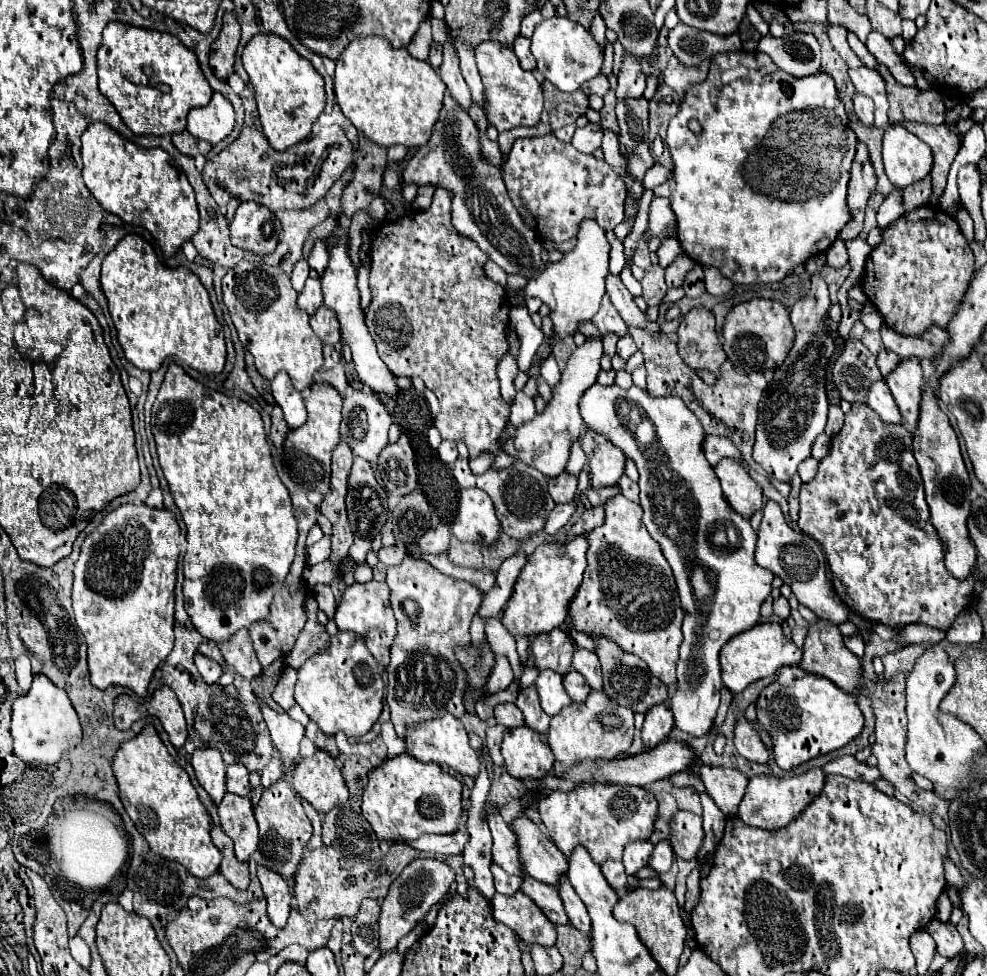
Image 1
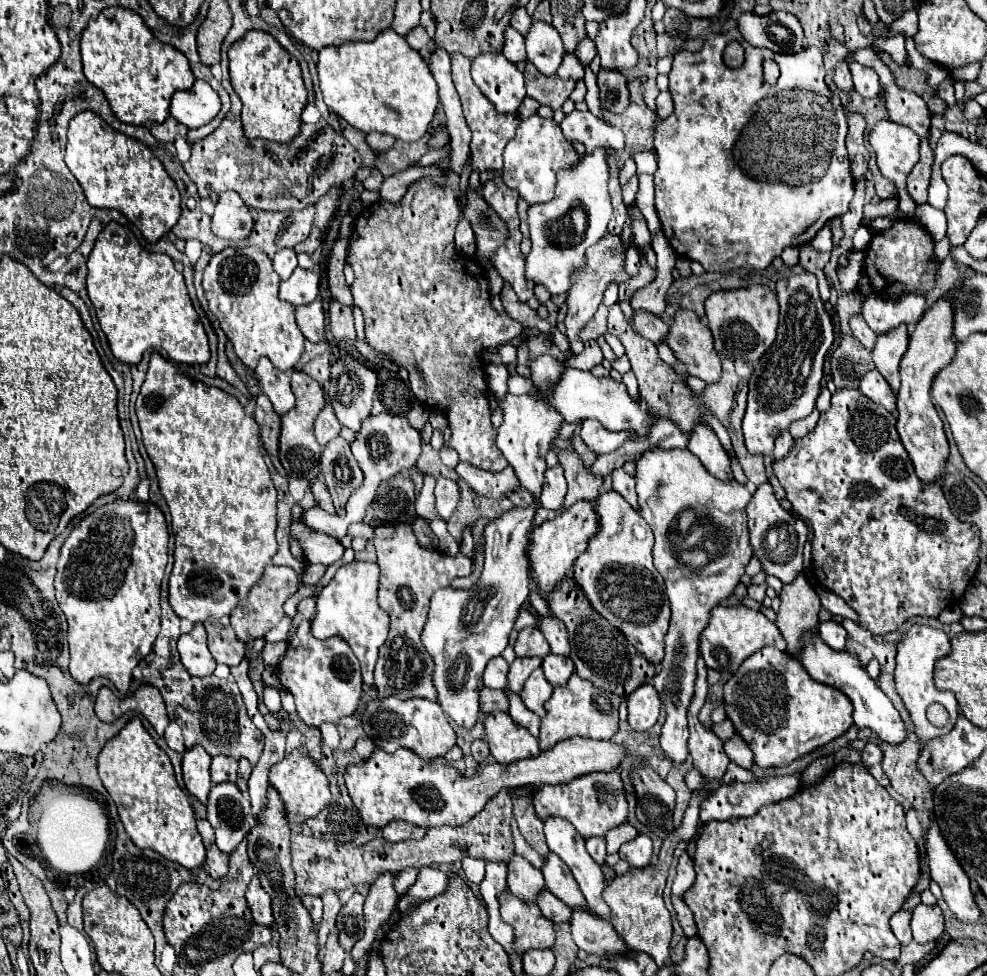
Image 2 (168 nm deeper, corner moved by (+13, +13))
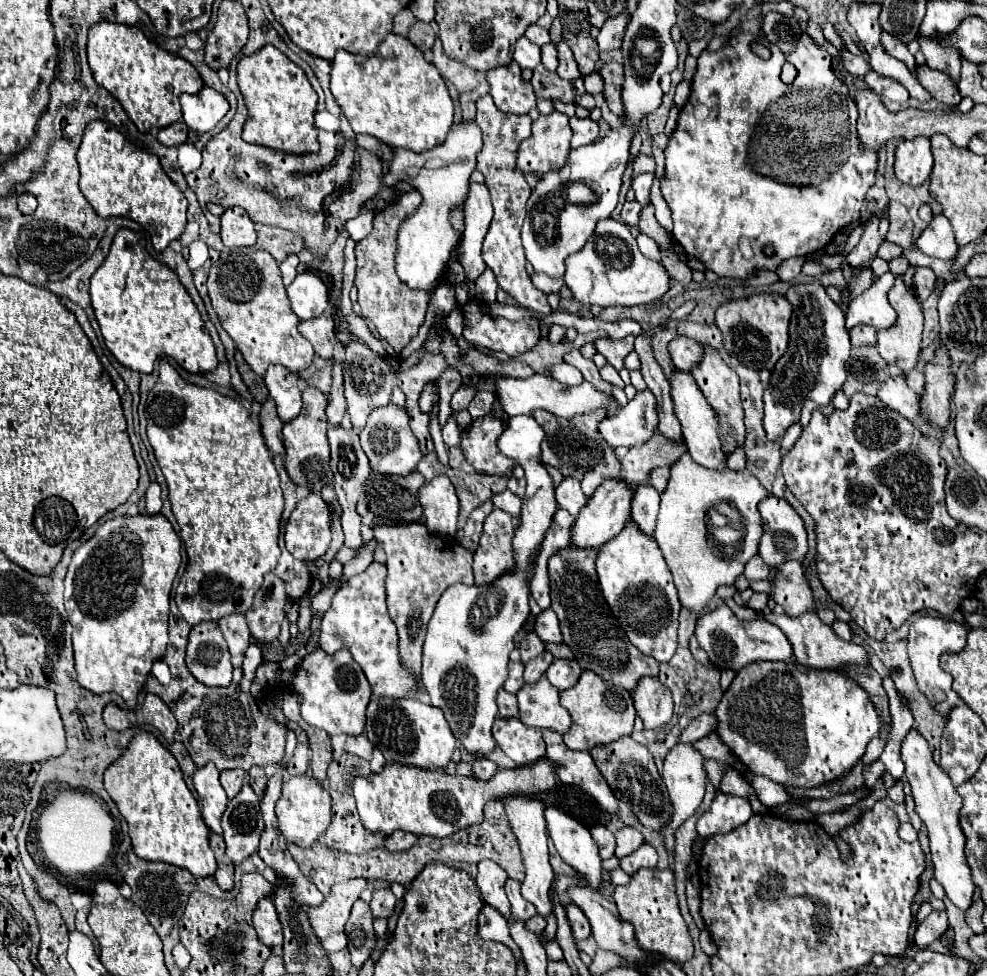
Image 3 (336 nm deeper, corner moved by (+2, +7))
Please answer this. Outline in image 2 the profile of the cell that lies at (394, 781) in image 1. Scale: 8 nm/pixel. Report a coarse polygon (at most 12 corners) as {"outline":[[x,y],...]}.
{"outline":[[576,736],[472,776],[408,748],[350,764],[366,826],[466,824],[500,788],[620,770],[620,744]]}

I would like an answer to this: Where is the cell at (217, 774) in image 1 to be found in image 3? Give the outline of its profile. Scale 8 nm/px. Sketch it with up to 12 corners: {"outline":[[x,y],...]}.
{"outline":[[215,764],[199,768],[193,784],[201,802],[203,822],[215,834],[227,796]]}

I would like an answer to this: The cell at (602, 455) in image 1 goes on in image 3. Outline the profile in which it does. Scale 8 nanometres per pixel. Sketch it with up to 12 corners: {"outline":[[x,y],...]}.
{"outline":[[651,390],[599,424],[613,446],[641,446],[659,424]]}

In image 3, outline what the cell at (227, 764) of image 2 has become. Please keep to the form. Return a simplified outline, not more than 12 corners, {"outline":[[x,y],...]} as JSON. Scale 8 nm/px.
{"outline":[[243,770],[221,772],[227,798],[235,798],[243,786]]}

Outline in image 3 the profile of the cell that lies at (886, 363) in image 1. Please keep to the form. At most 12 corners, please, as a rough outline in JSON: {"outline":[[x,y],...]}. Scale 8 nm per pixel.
{"outline":[[867,326],[851,328],[851,344],[875,344],[877,330]]}

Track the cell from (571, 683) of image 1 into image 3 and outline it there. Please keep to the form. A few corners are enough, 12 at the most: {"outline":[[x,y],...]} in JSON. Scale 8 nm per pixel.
{"outline":[[553,660],[545,678],[557,690],[579,680],[577,660]]}

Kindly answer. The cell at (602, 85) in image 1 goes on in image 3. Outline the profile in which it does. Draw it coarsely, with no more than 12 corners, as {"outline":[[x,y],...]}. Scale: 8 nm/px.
{"outline":[[559,42],[557,74],[565,80],[581,76],[567,42]]}

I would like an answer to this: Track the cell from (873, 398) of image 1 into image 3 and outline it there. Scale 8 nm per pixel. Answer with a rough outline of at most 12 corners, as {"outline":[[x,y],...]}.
{"outline":[[905,376],[889,378],[877,398],[905,416],[919,418],[919,394]]}

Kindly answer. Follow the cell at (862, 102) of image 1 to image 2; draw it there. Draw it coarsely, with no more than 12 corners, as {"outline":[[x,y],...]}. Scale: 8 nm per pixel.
{"outline":[[846,60],[836,66],[834,84],[840,92],[854,90]]}

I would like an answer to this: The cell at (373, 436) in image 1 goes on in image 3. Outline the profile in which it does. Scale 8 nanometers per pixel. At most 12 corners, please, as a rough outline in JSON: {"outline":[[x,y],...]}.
{"outline":[[359,340],[345,350],[351,424],[391,402],[393,368]]}

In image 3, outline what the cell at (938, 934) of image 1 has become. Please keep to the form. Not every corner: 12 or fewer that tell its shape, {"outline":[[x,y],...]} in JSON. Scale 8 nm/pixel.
{"outline":[[931,912],[915,932],[917,948],[927,948],[947,930],[947,912]]}

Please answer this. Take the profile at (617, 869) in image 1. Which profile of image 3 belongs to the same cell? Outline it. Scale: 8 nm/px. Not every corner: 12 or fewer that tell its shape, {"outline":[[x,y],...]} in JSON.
{"outline":[[607,826],[591,828],[601,858],[615,852],[615,836]]}

